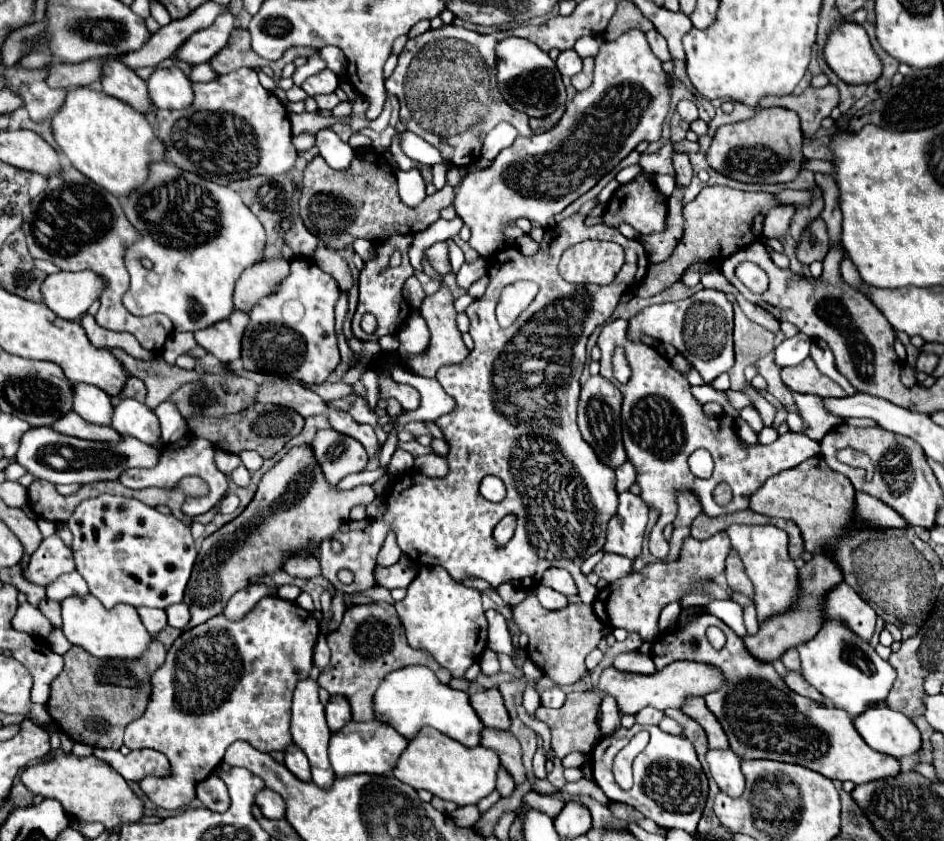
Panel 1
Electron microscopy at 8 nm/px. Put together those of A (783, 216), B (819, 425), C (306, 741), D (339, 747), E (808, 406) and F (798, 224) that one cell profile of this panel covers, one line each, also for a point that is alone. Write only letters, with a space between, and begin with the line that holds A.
A
B E
C
D
F

